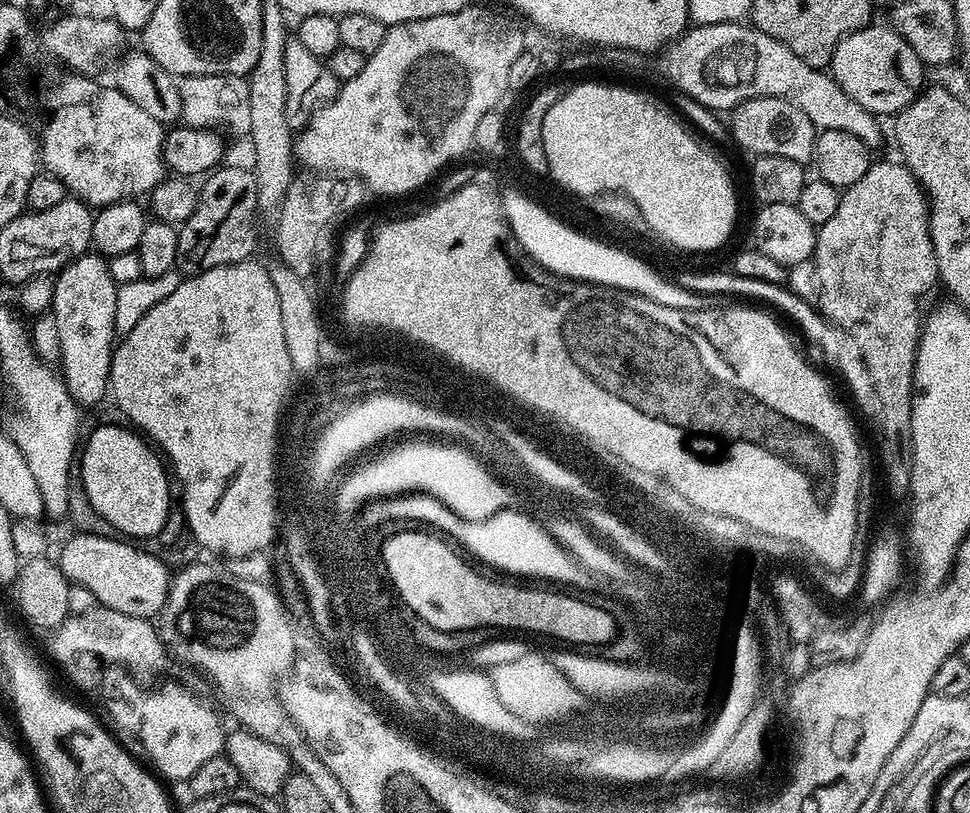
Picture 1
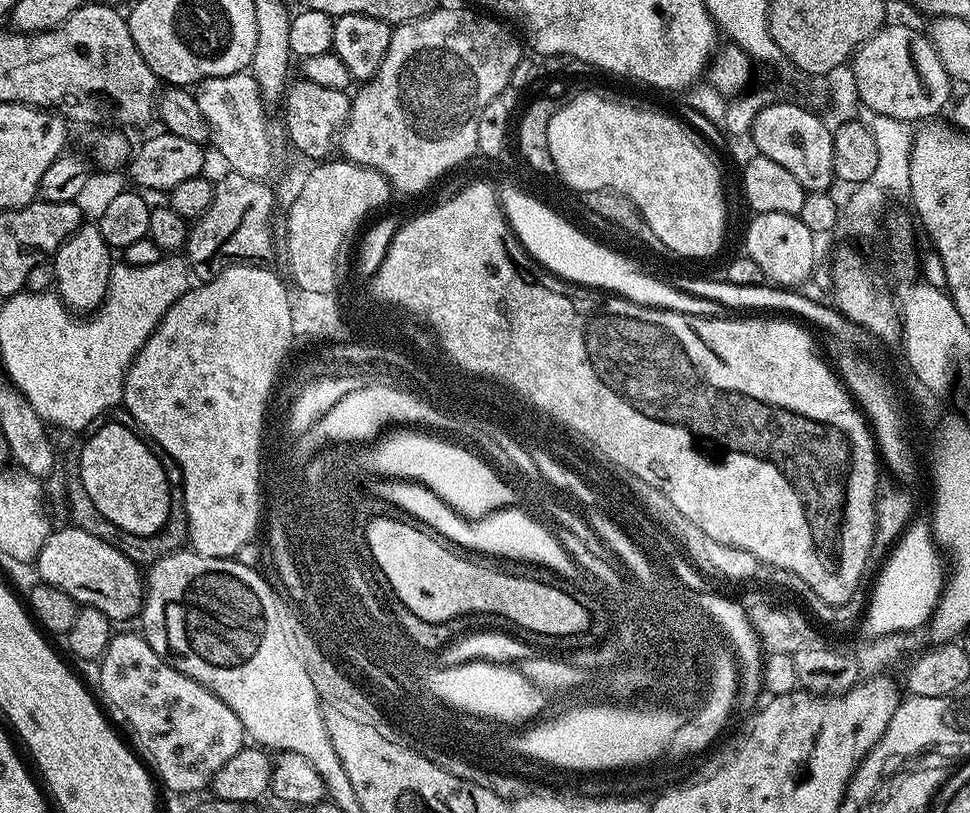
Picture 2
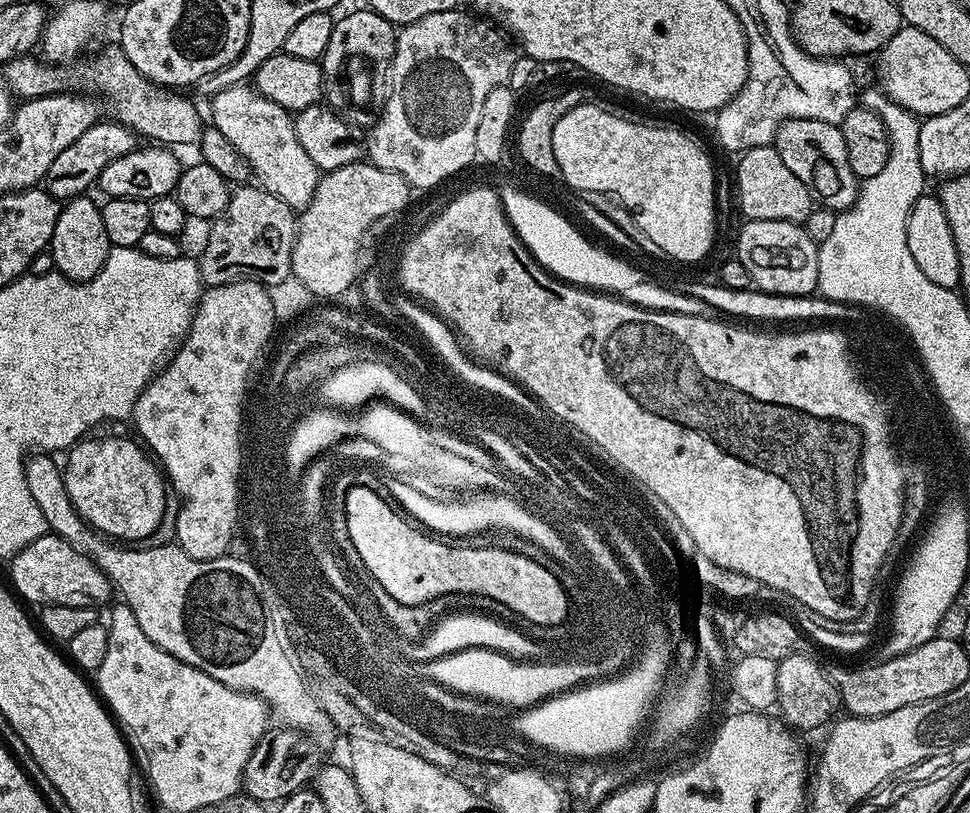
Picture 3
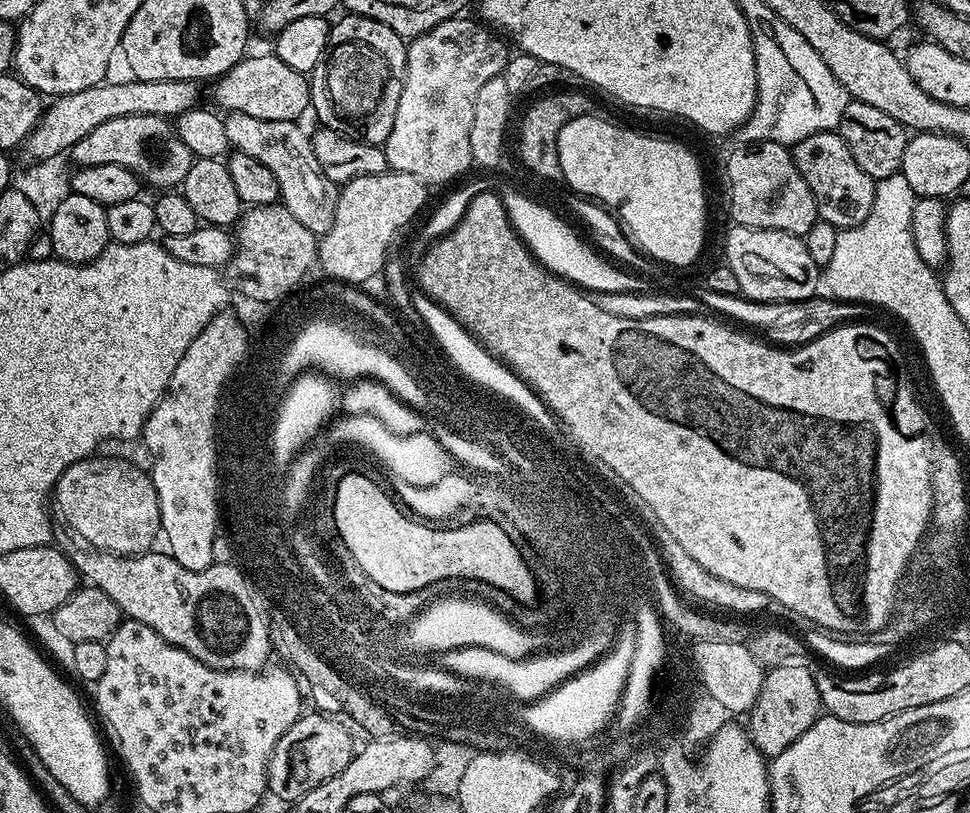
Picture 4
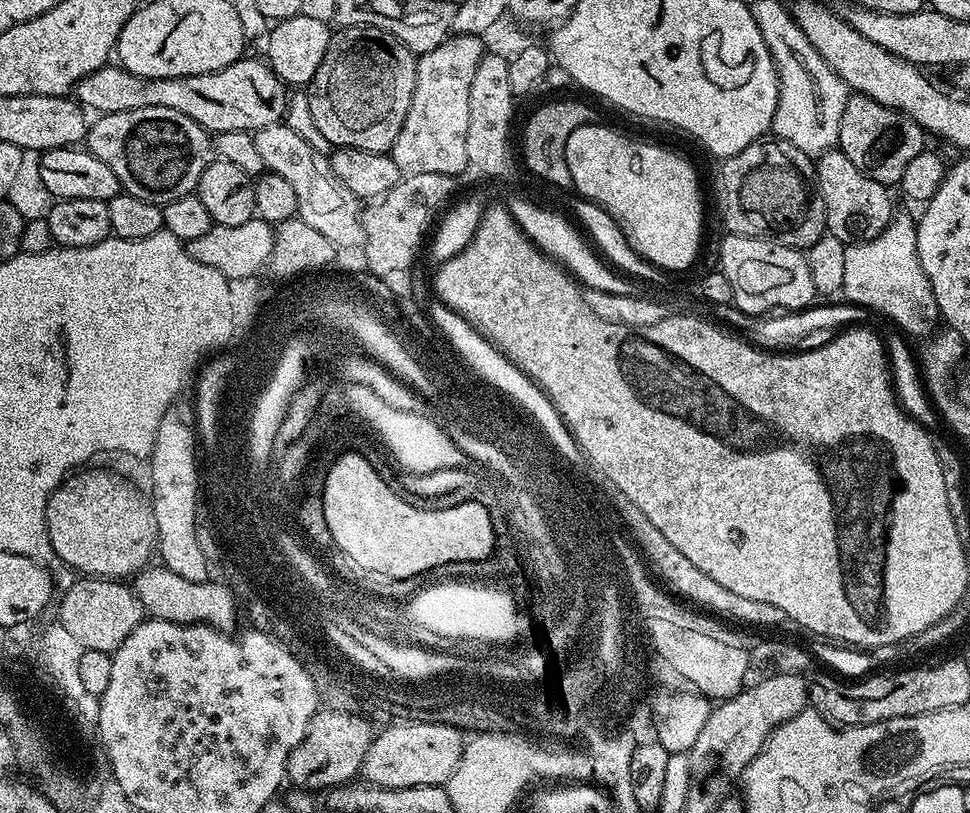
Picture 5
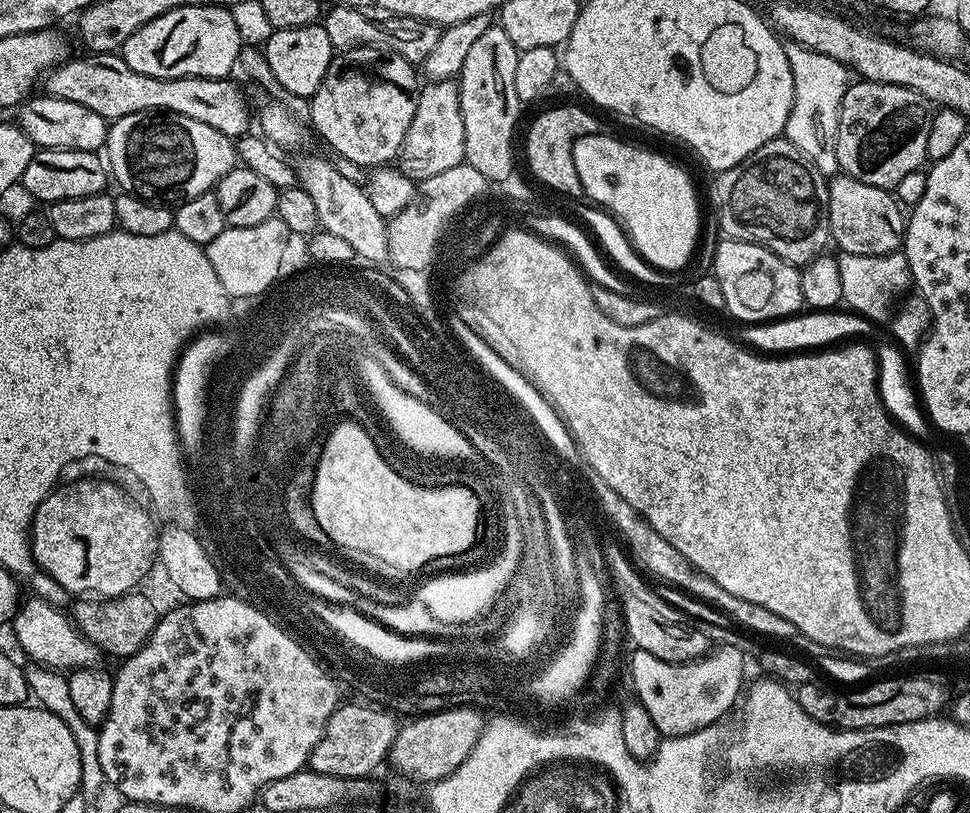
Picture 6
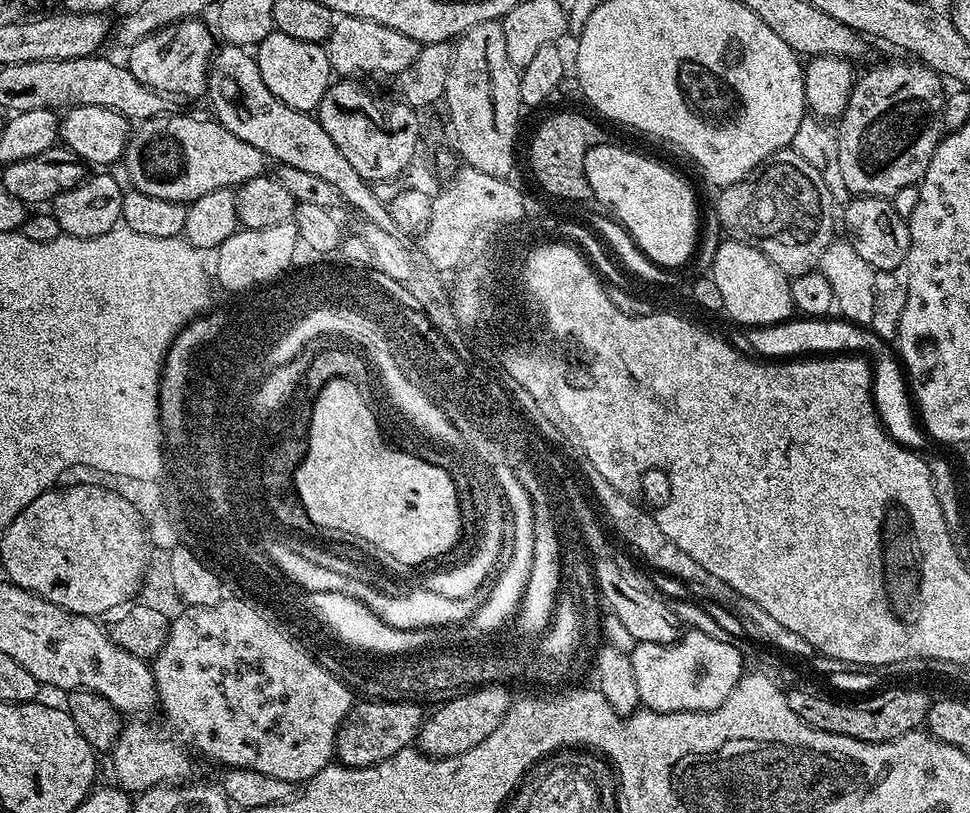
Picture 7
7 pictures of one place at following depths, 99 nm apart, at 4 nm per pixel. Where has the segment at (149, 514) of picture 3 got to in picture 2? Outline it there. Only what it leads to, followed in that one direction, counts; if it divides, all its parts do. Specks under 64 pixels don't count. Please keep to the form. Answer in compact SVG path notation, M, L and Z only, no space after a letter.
M103 424L79 449L82 486L86 486L86 494L94 498L94 506L114 526L135 536L154 534L166 522L170 510L170 476L160 465L161 457L131 427Z

